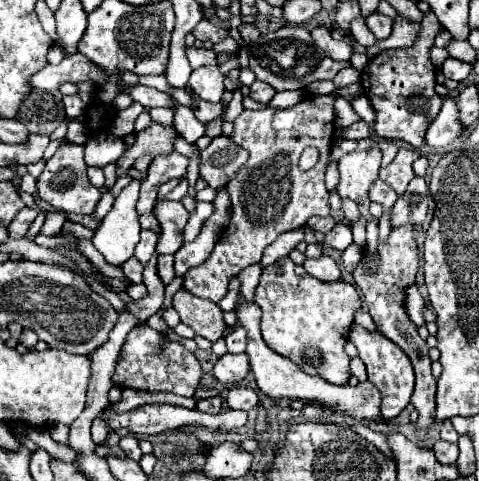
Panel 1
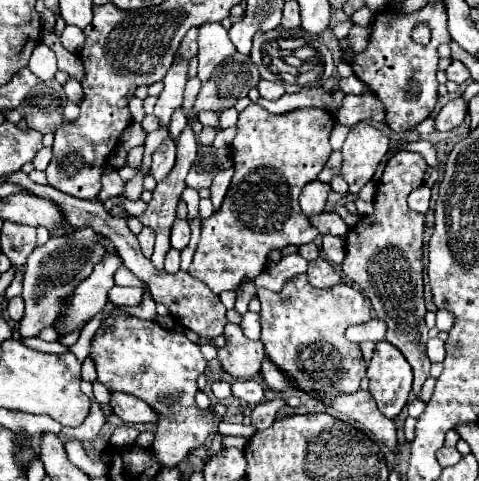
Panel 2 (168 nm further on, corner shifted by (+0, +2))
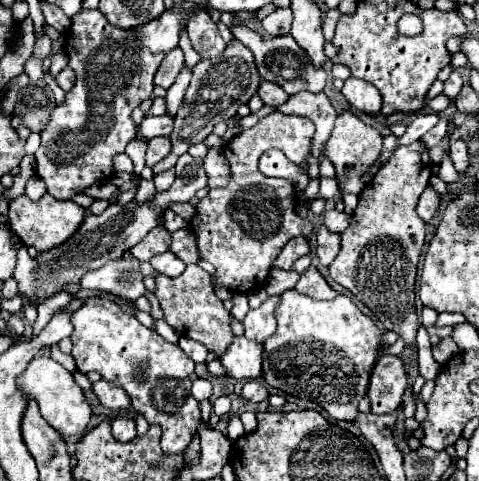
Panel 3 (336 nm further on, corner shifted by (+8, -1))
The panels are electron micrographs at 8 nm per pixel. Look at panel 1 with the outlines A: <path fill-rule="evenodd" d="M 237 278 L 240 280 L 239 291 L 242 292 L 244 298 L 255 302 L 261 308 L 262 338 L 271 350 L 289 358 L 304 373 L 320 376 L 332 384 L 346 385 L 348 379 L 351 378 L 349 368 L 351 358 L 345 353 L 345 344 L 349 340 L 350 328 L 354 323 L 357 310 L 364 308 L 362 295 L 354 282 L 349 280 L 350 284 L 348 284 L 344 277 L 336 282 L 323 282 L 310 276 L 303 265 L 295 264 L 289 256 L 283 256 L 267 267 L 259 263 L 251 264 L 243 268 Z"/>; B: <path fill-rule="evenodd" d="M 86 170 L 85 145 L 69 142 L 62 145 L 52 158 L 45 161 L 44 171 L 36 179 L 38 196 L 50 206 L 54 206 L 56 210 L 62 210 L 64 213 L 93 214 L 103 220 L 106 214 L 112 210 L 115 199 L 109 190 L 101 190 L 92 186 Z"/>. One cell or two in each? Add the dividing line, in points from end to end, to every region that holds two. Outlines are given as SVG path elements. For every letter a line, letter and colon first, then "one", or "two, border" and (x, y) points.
A: two, border (263, 267), (253, 292), (253, 300)
B: two, border (103, 190), (97, 202), (92, 213)

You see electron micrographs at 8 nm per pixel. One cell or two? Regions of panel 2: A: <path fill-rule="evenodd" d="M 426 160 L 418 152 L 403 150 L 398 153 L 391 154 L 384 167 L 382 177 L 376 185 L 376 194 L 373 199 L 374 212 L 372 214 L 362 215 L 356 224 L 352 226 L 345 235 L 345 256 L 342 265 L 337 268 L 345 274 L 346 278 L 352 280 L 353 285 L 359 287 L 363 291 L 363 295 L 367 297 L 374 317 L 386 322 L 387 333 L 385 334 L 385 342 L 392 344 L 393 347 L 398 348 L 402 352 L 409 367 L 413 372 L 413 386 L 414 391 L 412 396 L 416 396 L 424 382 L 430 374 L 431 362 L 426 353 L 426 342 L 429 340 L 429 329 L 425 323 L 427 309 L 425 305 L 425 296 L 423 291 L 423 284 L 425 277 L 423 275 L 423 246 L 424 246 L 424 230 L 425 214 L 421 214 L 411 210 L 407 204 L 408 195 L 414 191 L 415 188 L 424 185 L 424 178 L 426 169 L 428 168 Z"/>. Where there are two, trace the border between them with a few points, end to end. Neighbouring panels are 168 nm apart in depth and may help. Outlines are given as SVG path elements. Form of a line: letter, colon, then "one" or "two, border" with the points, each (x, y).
A: one

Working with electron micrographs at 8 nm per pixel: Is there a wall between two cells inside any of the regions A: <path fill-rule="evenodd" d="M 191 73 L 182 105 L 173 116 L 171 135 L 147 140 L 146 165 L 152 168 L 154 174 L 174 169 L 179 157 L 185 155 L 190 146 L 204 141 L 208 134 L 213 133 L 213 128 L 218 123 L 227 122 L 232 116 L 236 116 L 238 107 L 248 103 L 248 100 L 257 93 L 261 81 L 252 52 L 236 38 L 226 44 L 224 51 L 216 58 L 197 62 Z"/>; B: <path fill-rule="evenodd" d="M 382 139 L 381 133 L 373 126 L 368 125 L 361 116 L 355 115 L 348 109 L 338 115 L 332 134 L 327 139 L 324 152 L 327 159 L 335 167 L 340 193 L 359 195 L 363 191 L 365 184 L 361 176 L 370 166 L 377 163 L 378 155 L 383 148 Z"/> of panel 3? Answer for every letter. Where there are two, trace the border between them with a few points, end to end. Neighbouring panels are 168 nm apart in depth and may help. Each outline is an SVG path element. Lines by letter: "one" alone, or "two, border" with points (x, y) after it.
A: two, border (169, 136), (171, 149), (151, 167)
B: one

